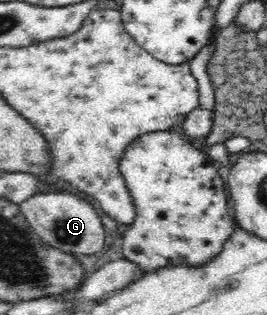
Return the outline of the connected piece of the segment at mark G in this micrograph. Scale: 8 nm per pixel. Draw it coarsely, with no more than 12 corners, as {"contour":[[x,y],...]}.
{"contour":[[68,193],[20,203],[51,247],[93,256],[104,224],[93,204]]}

